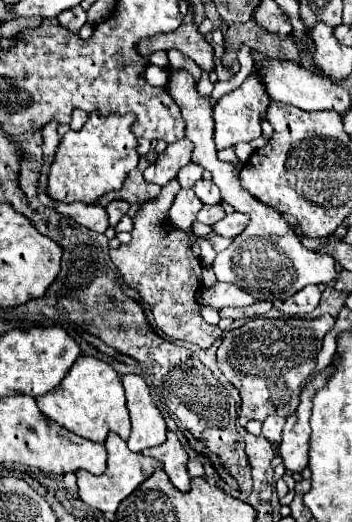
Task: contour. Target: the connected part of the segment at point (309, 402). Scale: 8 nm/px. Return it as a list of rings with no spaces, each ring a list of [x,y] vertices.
[[[335,363],[319,371],[303,389],[301,403],[293,417],[287,417],[283,427],[283,439],[279,445],[279,455],[283,457],[283,465],[291,473],[301,473],[307,467],[307,449],[309,449],[309,417],[313,407],[313,395],[319,391],[335,371]]]

